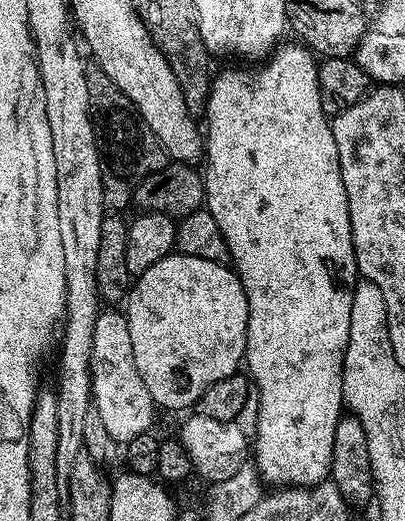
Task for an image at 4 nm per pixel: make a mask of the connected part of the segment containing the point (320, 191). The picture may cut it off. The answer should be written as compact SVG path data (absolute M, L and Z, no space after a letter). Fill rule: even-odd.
M281 44L281 45L278 45L278 46L277 46L277 47L276 47L276 49L274 49L274 51L273 51L273 53L272 53L272 54L270 54L270 55L269 55L269 57L268 57L268 58L266 58L266 59L264 59L264 61L262 61L262 62L261 62L261 63L260 63L260 65L258 65L258 66L257 66L257 67L256 67L256 68L249 68L249 69L253 69L253 70L225 70L225 71L223 71L223 72L222 72L222 74L221 74L221 75L219 75L219 76L218 76L218 78L217 78L217 75L216 75L216 77L214 77L214 78L213 78L213 79L212 79L212 82L211 82L211 85L210 85L210 88L209 88L209 99L208 99L208 100L207 100L207 108L206 108L206 109L205 109L205 112L204 112L204 115L203 115L203 121L205 121L205 122L206 122L206 124L207 124L207 125L209 125L209 134L208 134L208 130L207 130L207 137L206 137L206 138L205 138L205 139L204 139L204 142L203 142L203 163L204 163L204 162L205 162L205 170L204 170L204 169L203 169L203 181L204 181L204 183L205 183L205 201L204 201L204 203L203 203L203 206L204 206L204 209L207 209L207 210L209 210L209 211L210 211L210 212L211 212L211 216L215 216L215 224L219 224L219 232L223 232L223 240L227 240L227 248L228 248L228 249L229 249L229 257L230 257L230 259L231 259L231 266L232 266L232 269L234 269L234 270L236 270L236 271L237 271L237 279L239 279L239 281L240 281L240 282L241 282L241 283L242 283L242 284L243 284L243 292L244 292L244 293L245 293L245 295L246 295L246 296L247 296L247 304L248 304L248 305L249 305L249 319L248 319L248 320L247 320L247 344L246 344L246 345L245 345L245 361L244 361L244 365L245 365L245 366L246 366L246 367L247 367L247 374L248 374L248 377L249 377L249 378L250 378L250 379L252 379L252 381L253 381L253 382L254 382L254 383L255 383L255 391L256 391L256 392L257 392L257 394L258 394L258 396L259 396L259 418L258 418L258 430L257 430L257 435L256 435L256 437L255 437L255 441L254 441L254 442L253 442L253 443L252 443L252 446L251 446L251 454L252 454L252 457L253 457L253 458L254 458L254 459L255 459L255 458L256 458L256 457L257 457L257 459L255 459L255 465L256 465L256 468L257 468L257 470L258 470L258 472L259 472L259 473L260 473L260 474L261 474L261 480L262 480L262 483L265 483L265 484L268 484L268 485L269 485L269 482L270 482L270 484L271 484L271 485L272 485L272 486L270 486L270 487L273 487L273 488L288 488L288 487L290 487L290 486L314 486L314 485L315 485L315 484L319 484L319 483L320 483L320 482L323 482L323 481L326 481L326 479L328 479L328 478L329 478L329 477L330 477L330 474L331 474L331 452L332 452L332 451L333 451L333 445L334 445L334 444L335 444L335 424L336 424L336 423L337 423L337 422L338 422L338 421L339 421L339 420L340 420L340 419L341 419L341 415L342 415L342 413L343 413L343 403L344 403L344 392L343 392L343 376L344 376L344 356L345 356L345 353L346 353L346 352L347 352L347 348L348 348L348 342L349 342L349 333L350 333L350 332L351 332L351 300L352 300L352 299L353 299L353 290L354 290L354 289L355 289L355 288L356 288L356 287L357 287L357 284L358 284L358 281L359 281L359 275L358 275L358 272L357 272L357 257L356 257L356 256L355 256L355 248L354 248L354 247L353 247L353 237L352 237L352 236L351 236L351 216L350 216L350 215L349 215L349 205L348 205L348 204L347 204L347 188L343 188L343 176L342 176L342 175L341 175L341 169L340 169L340 168L339 168L339 148L335 148L335 136L334 136L334 135L333 135L333 123L332 123L332 121L331 121L331 118L330 118L330 115L328 115L328 114L326 114L326 113L325 113L325 110L324 110L324 109L323 109L323 107L322 107L322 106L321 106L321 93L320 93L320 92L319 92L319 80L318 80L318 79L317 79L317 68L318 68L318 65L319 65L319 62L318 62L318 59L317 59L317 58L316 58L316 57L315 57L315 55L314 55L314 53L313 53L313 51L312 51L312 50L310 50L310 49L309 49L309 47L308 47L308 46L306 46L306 45L304 45L304 44L296 44L296 45L297 45L297 46L285 46L285 45L286 45L286 44Z

